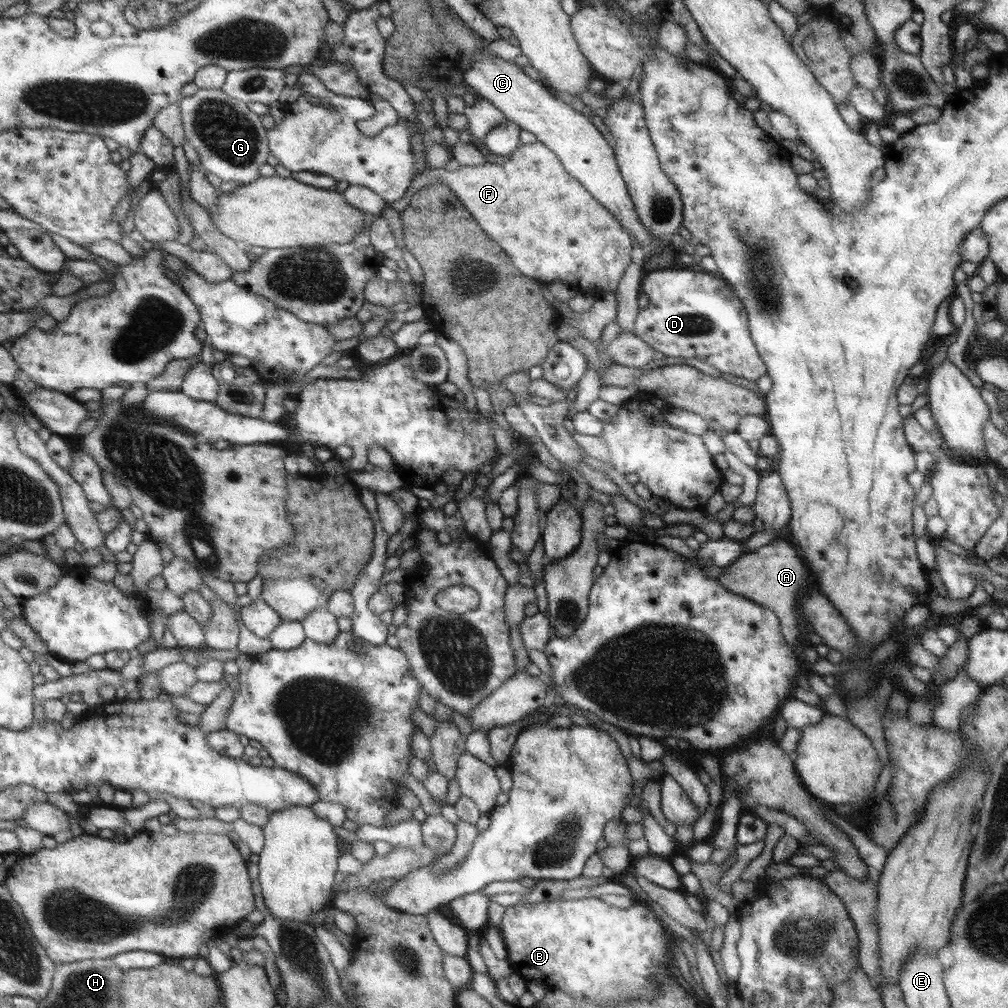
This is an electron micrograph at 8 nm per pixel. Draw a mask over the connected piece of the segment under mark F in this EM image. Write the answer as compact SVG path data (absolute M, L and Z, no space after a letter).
M541 142L521 145L507 156L504 164L484 162L482 166L460 166L449 172L446 169L429 168L415 176L403 198L388 203L398 213L403 211L410 197L423 187L437 185L437 180L447 186L469 211L484 234L497 244L511 259L511 264L523 276L542 283L559 281L572 286L577 292L597 295L616 292L619 281L630 263L632 249L629 234L621 223L587 193L573 176L569 176L560 161Z

